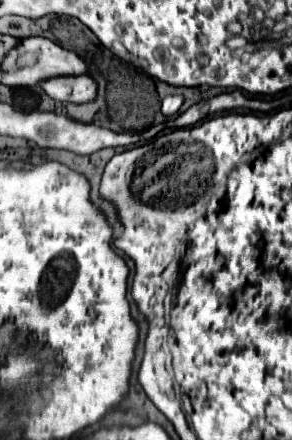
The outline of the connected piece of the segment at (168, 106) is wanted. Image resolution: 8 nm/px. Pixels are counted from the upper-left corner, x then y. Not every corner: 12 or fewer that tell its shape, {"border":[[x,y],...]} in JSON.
{"border":[[167,96],[161,102],[161,112],[173,116],[183,104],[183,96]]}

